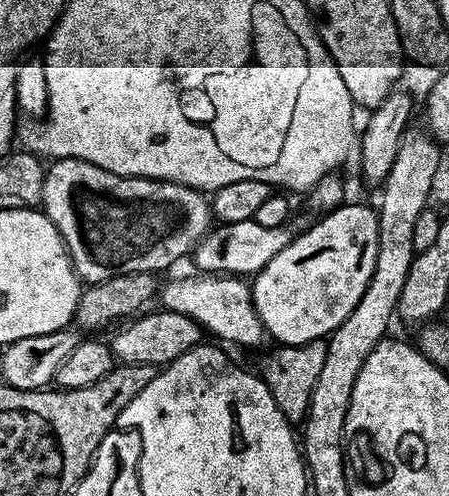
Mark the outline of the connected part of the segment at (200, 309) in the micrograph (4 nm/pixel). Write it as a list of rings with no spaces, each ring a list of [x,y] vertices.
[[[195,275],[196,277],[184,277],[181,281],[172,281],[168,286],[161,288],[158,293],[159,304],[163,308],[186,315],[199,323],[201,330],[213,333],[221,342],[233,341],[236,345],[260,345],[266,341],[264,324],[258,315],[258,311],[252,302],[252,290],[247,280],[236,275]]]

